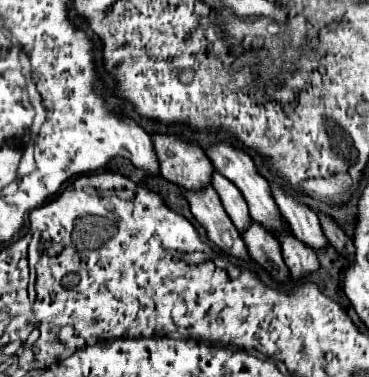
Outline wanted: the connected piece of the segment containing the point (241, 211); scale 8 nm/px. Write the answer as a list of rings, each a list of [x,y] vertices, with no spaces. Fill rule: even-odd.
[[[218,170],[212,172],[212,186],[214,190],[218,192],[222,204],[224,204],[224,210],[228,212],[230,220],[234,222],[234,226],[238,230],[244,230],[244,226],[248,226],[248,206],[244,202],[244,196],[240,194],[240,190],[224,176],[220,176]]]

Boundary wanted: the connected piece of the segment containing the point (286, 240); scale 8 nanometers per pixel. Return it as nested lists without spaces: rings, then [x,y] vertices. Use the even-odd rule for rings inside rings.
[[[282,228],[276,232],[276,238],[282,246],[282,258],[286,266],[290,268],[292,278],[304,278],[306,274],[318,270],[318,258],[316,252],[300,242],[290,228]]]

